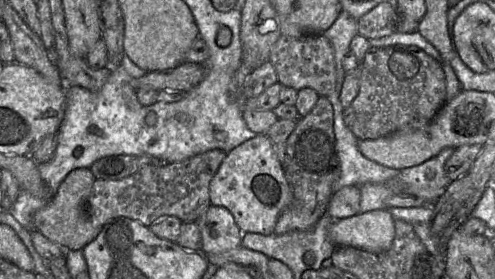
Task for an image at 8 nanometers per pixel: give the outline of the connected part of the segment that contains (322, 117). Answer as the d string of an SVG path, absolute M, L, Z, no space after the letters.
M319 96L312 110L297 119L296 127L287 139L284 169L293 198L276 222L274 233L279 235L306 231L315 226L321 216L327 213L333 184L340 175L335 147L334 110L326 96Z

